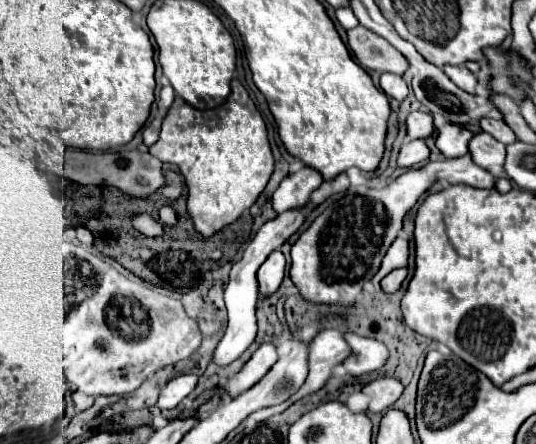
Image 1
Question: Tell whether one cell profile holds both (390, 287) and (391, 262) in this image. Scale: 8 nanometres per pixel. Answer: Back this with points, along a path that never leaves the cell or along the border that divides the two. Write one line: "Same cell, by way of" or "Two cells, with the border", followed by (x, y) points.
Two cells, with the border (380, 284), (382, 278), (385, 278), (390, 272), (393, 272), (398, 268), (407, 267)

